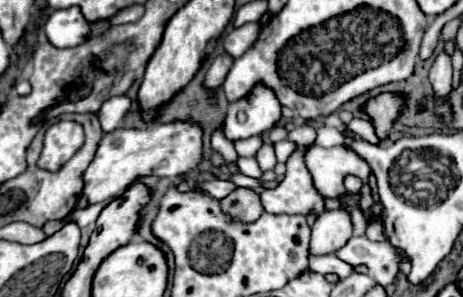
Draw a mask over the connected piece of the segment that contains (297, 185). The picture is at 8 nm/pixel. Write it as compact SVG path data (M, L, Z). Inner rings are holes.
M297 147L287 159L287 173L283 181L261 195L267 213L287 213L287 215L319 215L325 211L325 199L315 191L311 175L303 163L303 151L307 147Z

